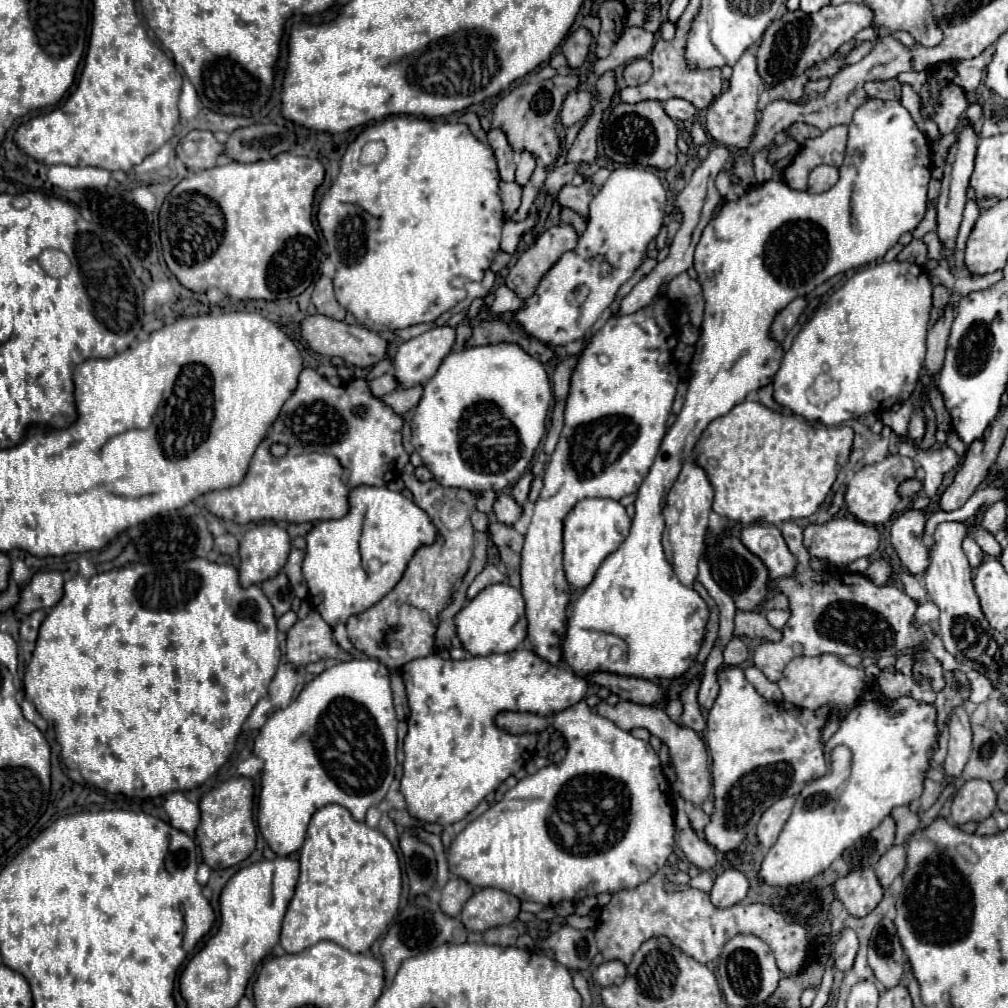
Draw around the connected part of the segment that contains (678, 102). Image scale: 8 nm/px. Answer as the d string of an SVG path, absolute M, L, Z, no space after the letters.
M672 97L664 103L664 111L672 117L672 119L692 119L696 115L696 107L684 99L678 99L678 97Z

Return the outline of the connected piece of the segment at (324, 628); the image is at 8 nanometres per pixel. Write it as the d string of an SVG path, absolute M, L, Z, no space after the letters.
M312 611L306 619L300 619L290 627L286 641L286 659L298 669L320 659L350 661L352 655L338 647L332 637L332 627L320 617L320 613Z

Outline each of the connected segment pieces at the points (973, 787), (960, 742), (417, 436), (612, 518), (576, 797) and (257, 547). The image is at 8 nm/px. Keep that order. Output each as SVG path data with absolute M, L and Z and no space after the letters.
M972 779L966 781L952 801L952 821L968 823L968 821L984 821L996 809L996 793L988 781Z
M956 707L950 723L950 739L948 739L948 755L944 761L944 773L952 779L960 777L962 769L968 763L972 753L972 725L968 713L962 707Z
M500 343L450 353L436 375L424 383L424 395L412 419L412 445L442 487L468 489L474 495L482 491L502 491L516 483L528 469L546 431L550 401L552 387L542 363L518 345Z
M584 499L564 521L564 573L572 587L584 589L594 579L600 563L614 553L630 531L630 517L626 509L614 499Z
M580 701L552 717L538 717L532 713L500 713L496 717L496 725L508 733L530 733L530 731L544 731L548 725L554 725L558 731L562 731L566 743L568 743L568 753L560 763L550 763L546 767L542 767L540 771L536 771L534 775L528 775L524 779L520 779L506 795L500 803L492 805L484 815L480 815L476 821L468 823L468 827L454 837L452 845L450 845L450 853L448 853L448 865L450 871L456 873L458 877L466 879L472 885L478 887L496 887L496 889L504 889L506 893L516 895L520 901L536 901L542 905L556 905L560 901L572 901L578 903L588 895L600 895L600 893L618 893L624 889L634 889L640 883L648 881L658 869L662 869L668 861L668 857L674 851L674 811L670 805L670 785L666 775L662 773L660 767L660 759L658 753L652 749L652 745L648 741L636 739L632 737L628 731L616 727L610 719L600 717L596 713L592 713L592 709L586 705L586 701Z
M257 523L239 543L239 581L242 587L264 583L276 577L292 549L292 539L286 529L276 523Z

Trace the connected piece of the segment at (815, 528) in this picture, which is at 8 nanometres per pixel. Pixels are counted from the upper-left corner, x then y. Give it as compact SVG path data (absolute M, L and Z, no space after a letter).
M834 517L824 525L810 523L804 529L804 547L808 549L808 553L818 559L828 559L838 567L846 567L858 557L868 557L878 547L878 541L880 533L876 531L874 525L864 525L856 519L844 519L844 517Z

